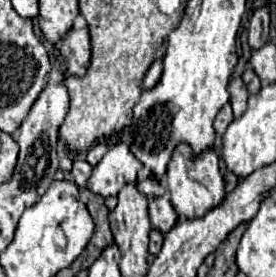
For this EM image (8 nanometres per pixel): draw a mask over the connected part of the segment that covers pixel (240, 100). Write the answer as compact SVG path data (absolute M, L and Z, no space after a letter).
M241 77L231 79L231 83L229 83L229 95L231 95L229 103L233 105L233 115L235 117L241 117L243 111L245 111L245 107L247 107L247 97L249 97L247 87L241 81Z

